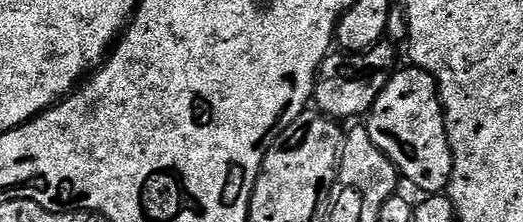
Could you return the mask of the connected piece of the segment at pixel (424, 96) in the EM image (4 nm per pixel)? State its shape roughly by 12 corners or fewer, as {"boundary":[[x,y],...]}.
{"boundary":[[399,67],[364,127],[401,179],[449,189],[438,84]]}

